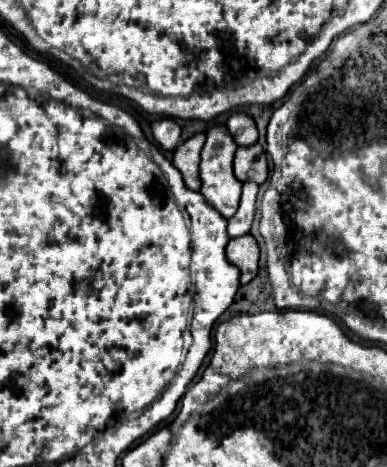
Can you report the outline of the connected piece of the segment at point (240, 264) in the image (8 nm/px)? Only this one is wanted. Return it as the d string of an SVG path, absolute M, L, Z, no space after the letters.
M250 234L232 238L226 246L226 258L240 270L240 284L248 284L258 274L260 250Z

